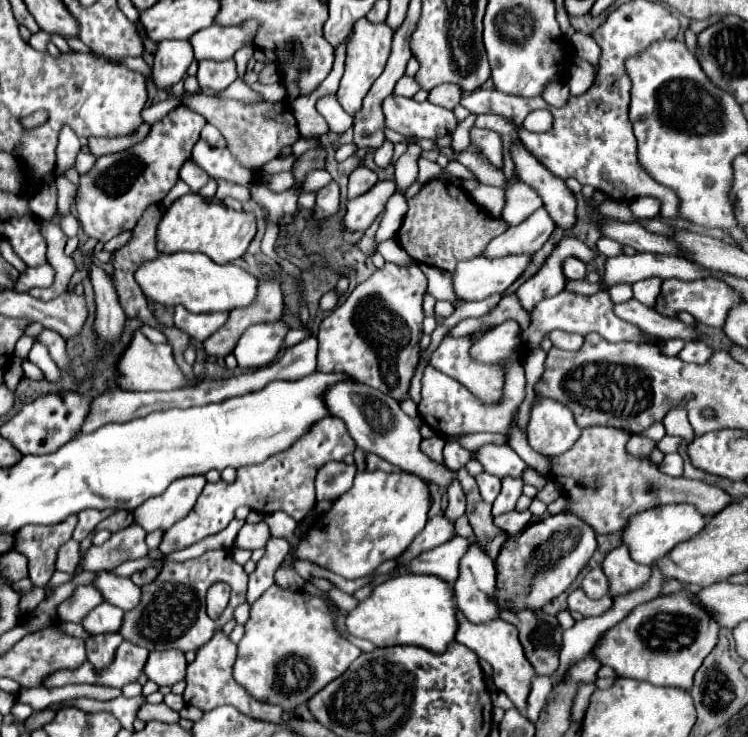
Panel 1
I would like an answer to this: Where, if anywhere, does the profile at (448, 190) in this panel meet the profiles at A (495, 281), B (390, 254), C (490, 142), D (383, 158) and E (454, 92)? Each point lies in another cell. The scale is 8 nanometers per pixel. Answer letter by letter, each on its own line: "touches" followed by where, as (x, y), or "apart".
A: touches (464, 260)
B: touches (404, 250)
C: apart
D: apart
E: apart

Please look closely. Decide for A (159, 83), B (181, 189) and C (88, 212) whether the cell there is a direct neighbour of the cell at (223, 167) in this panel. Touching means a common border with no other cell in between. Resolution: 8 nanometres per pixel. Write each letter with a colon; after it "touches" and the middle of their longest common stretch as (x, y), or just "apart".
A: apart
B: apart
C: touches (192, 148)

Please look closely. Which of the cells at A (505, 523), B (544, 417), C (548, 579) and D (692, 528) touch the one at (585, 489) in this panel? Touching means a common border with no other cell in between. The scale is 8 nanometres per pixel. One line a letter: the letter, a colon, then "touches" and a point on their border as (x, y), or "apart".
A: apart
B: touches (568, 448)
C: touches (582, 520)
D: touches (666, 504)

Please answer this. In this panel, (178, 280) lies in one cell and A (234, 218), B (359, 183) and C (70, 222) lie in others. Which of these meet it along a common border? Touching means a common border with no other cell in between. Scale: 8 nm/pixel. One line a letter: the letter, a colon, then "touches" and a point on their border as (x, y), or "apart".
A: touches (198, 252)
B: apart
C: apart

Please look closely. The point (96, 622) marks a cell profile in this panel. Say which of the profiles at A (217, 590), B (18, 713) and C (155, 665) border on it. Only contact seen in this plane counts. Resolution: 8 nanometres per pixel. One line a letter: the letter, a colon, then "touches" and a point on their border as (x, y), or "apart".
A: apart
B: apart
C: apart

